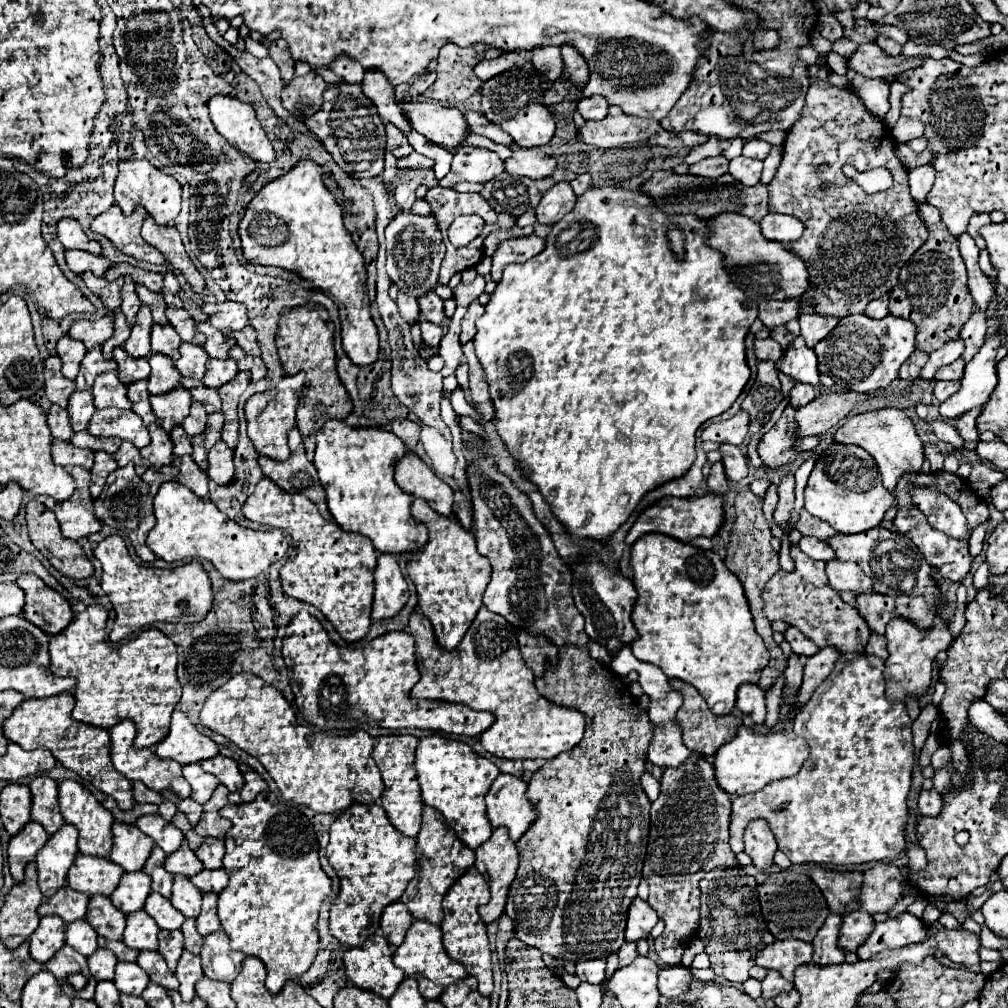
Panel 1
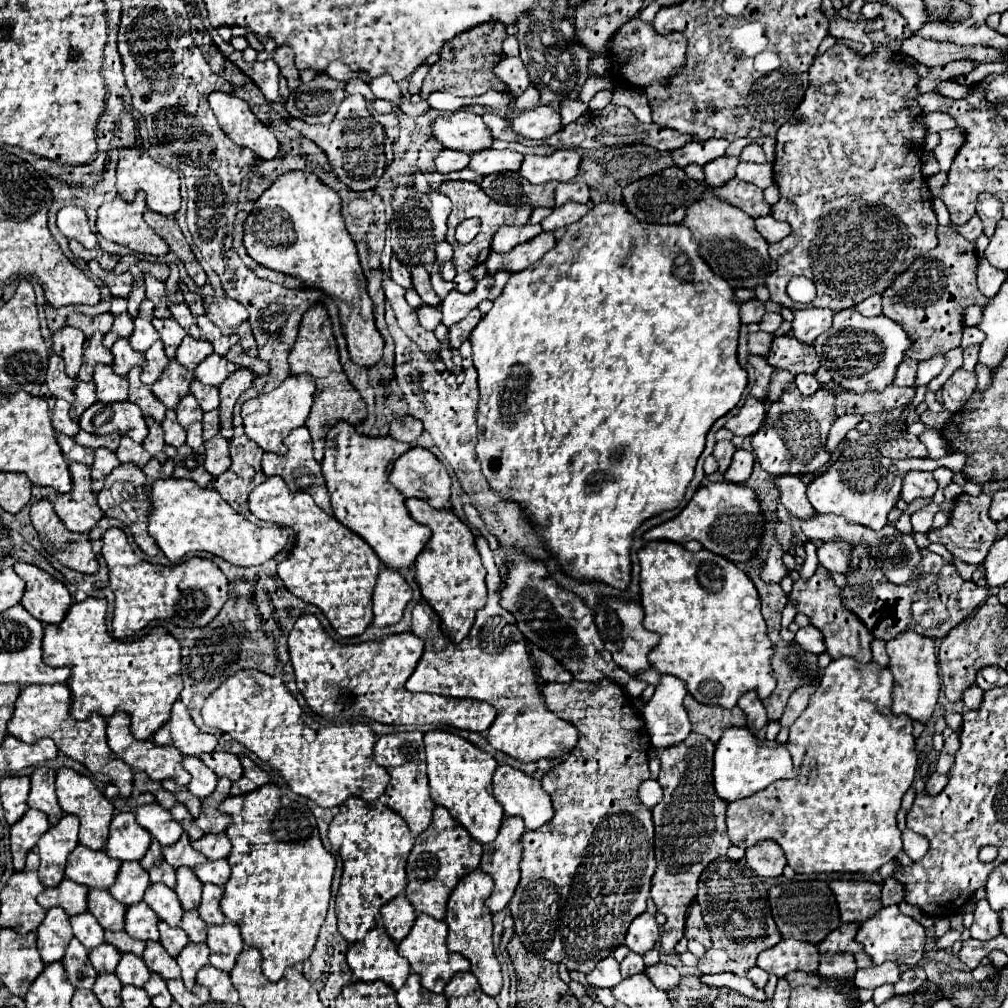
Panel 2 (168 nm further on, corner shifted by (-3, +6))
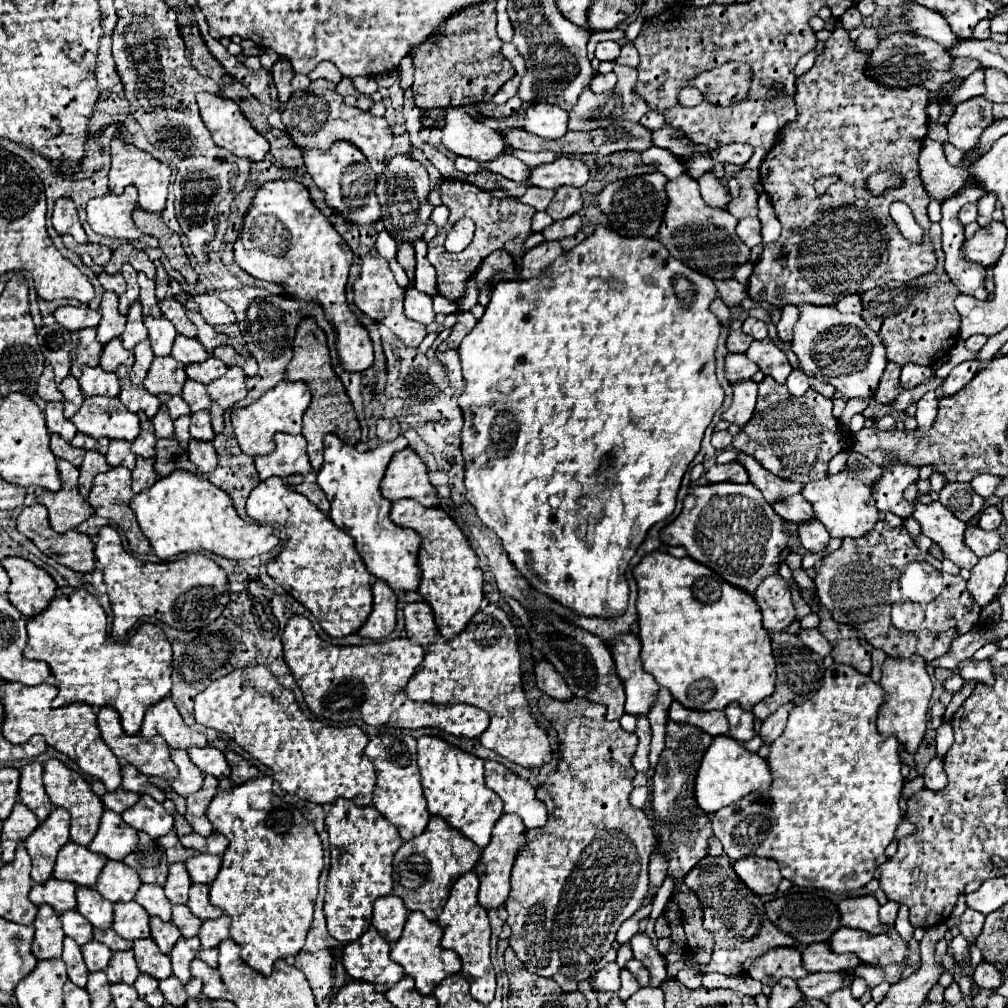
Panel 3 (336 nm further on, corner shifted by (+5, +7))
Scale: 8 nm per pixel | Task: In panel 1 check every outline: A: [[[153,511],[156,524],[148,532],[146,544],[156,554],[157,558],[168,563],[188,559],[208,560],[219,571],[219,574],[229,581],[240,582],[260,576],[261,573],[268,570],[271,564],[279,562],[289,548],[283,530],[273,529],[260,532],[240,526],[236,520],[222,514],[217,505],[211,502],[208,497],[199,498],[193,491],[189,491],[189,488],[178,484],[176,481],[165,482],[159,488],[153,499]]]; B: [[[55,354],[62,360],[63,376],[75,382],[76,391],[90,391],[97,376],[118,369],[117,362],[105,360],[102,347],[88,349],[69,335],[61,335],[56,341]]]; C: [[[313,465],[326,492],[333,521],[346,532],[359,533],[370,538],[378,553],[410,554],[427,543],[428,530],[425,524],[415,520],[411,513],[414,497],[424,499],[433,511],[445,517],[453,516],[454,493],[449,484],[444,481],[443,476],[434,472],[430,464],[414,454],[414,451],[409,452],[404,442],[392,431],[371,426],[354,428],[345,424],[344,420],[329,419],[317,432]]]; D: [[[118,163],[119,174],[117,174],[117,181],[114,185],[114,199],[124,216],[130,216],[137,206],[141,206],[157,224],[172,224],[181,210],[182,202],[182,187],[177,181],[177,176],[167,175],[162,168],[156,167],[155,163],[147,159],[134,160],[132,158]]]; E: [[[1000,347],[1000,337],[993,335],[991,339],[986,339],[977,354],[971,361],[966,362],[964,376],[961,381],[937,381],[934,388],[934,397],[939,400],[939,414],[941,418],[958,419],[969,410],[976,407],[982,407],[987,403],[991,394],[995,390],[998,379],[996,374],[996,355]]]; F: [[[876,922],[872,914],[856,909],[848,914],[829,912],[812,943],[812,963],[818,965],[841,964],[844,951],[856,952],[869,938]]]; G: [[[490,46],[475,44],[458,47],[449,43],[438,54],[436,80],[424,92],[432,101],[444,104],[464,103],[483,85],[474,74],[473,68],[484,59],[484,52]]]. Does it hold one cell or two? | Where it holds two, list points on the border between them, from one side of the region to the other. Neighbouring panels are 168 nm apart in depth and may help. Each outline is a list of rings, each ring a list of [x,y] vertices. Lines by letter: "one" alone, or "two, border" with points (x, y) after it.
A: one
B: two, border (88, 349), (79, 364), (74, 380)
C: two, border (409, 452), (405, 453), (394, 465), (393, 477), (413, 497)
D: one
E: two, border (960, 381), (959, 389), (941, 403)
F: two, border (844, 915), (837, 937), (837, 945), (843, 951)
G: one

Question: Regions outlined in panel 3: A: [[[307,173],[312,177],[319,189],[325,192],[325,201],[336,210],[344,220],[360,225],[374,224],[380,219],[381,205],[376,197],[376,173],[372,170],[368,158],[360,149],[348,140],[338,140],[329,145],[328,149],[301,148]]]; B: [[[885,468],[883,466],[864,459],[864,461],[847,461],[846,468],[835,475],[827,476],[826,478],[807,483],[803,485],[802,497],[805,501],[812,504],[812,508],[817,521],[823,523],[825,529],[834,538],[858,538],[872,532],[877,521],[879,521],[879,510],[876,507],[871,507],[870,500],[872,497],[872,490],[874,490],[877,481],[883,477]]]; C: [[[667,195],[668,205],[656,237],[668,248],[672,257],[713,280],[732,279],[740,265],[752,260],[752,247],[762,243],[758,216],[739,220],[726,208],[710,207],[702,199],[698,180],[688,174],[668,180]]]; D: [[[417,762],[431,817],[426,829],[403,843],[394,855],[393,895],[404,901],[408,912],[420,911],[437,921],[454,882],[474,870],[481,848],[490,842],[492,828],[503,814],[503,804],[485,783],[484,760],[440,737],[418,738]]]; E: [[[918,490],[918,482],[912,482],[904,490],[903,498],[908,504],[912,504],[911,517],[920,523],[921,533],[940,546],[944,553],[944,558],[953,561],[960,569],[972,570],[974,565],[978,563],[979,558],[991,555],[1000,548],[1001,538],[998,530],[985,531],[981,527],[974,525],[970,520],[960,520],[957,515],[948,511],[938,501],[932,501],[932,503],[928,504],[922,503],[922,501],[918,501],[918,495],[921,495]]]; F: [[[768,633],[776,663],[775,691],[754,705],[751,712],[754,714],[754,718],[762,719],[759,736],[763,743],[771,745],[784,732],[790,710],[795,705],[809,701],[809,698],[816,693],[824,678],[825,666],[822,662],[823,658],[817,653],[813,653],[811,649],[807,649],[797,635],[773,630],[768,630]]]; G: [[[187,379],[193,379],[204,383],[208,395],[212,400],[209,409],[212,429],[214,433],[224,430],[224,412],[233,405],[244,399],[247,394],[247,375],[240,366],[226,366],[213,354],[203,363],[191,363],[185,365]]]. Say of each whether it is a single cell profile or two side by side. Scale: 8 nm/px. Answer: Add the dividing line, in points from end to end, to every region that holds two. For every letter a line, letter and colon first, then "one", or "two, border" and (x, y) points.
A: one
B: one
C: two, border (739, 220), (735, 226), (735, 232), (751, 250)
D: two, border (431, 815), (441, 816), (480, 848)
E: two, border (966, 521), (962, 540), (979, 557)
F: two, border (795, 704), (790, 701), (782, 704), (763, 722)
G: two, border (228, 367), (224, 374), (205, 384)

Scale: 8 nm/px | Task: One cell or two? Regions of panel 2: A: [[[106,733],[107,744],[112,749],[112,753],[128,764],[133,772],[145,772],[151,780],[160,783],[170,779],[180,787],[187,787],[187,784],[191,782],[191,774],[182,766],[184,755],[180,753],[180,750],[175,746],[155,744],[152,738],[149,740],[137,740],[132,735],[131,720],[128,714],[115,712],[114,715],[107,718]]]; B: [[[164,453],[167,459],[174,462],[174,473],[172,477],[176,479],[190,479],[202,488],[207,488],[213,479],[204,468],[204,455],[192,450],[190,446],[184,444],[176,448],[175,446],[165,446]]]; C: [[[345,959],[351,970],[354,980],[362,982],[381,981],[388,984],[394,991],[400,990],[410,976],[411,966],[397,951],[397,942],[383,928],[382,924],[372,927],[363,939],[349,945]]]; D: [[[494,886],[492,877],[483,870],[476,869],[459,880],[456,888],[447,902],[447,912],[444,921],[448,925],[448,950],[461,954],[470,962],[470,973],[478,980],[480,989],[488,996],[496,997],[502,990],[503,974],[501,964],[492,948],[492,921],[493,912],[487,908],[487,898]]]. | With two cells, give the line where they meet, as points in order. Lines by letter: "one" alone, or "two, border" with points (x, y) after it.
A: one
B: one
C: one
D: one

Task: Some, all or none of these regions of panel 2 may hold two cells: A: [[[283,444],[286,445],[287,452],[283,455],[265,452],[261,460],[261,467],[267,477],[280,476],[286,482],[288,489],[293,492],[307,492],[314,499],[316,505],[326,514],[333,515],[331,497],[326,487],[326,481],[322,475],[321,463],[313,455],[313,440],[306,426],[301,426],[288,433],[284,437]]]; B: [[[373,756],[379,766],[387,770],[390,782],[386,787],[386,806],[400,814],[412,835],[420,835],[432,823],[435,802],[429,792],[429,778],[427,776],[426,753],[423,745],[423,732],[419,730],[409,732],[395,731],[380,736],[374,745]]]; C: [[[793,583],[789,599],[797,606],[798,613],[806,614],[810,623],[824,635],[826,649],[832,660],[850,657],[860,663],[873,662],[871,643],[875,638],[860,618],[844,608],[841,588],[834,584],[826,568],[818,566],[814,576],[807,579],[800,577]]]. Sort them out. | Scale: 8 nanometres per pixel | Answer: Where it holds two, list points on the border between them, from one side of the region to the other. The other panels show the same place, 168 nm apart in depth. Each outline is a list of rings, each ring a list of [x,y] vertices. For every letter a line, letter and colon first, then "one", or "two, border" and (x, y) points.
A: one
B: one
C: one

